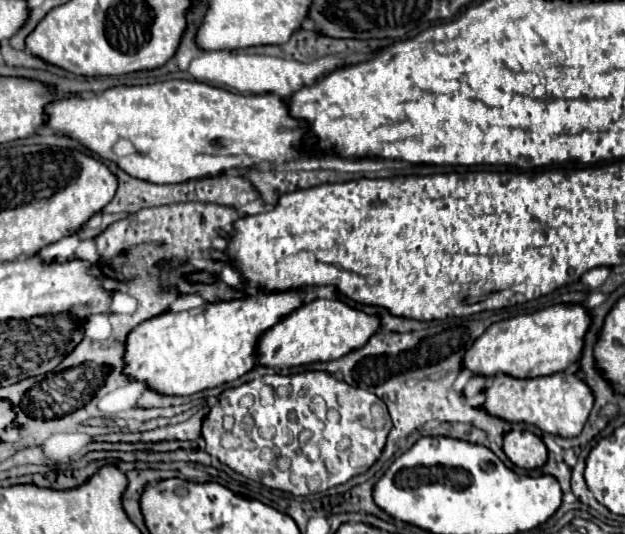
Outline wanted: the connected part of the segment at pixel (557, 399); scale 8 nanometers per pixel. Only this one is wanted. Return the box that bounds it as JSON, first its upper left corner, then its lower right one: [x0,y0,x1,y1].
[481,374,593,438]

